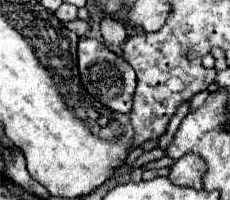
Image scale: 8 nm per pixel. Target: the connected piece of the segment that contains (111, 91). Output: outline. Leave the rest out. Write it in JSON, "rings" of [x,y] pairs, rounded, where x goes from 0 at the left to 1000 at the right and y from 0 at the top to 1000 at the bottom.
{"rings":[[[352,190],[343,200],[335,300],[343,300],[352,410],[378,440],[378,460],[422,510],[457,520],[465,540],[526,560],[526,570],[561,570],[561,550],[578,530],[578,470],[587,470],[587,440],[596,440],[587,350],[526,280],[491,270],[448,210],[430,210],[413,190]]]}

